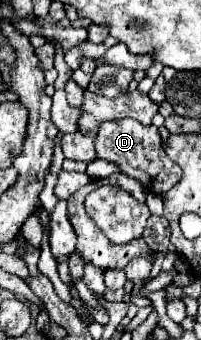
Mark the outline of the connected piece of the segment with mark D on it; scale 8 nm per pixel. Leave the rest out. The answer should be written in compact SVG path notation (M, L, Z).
M136 119L102 123L100 131L96 135L96 153L98 153L98 157L102 157L106 161L116 163L120 173L126 173L132 179L140 181L146 191L156 193L156 195L164 195L166 191L170 191L182 177L180 167L164 153L158 129L154 125L146 127Z

